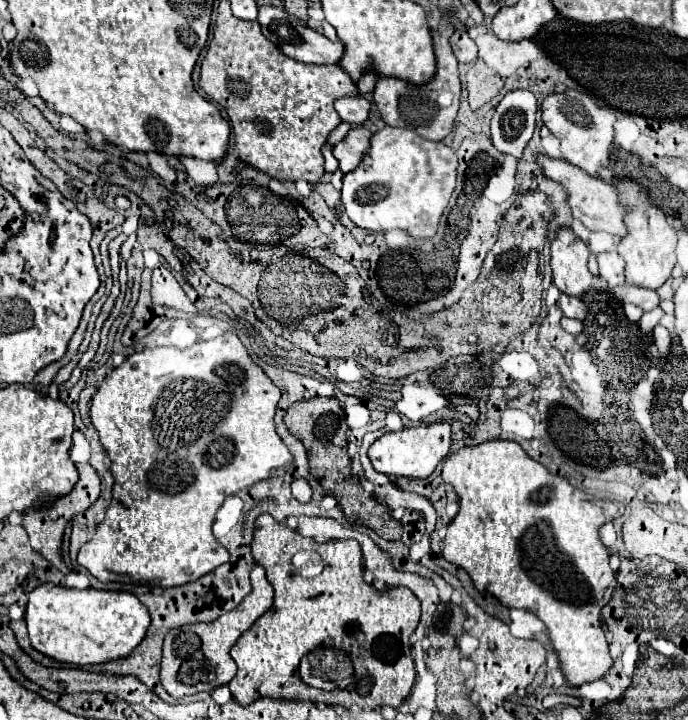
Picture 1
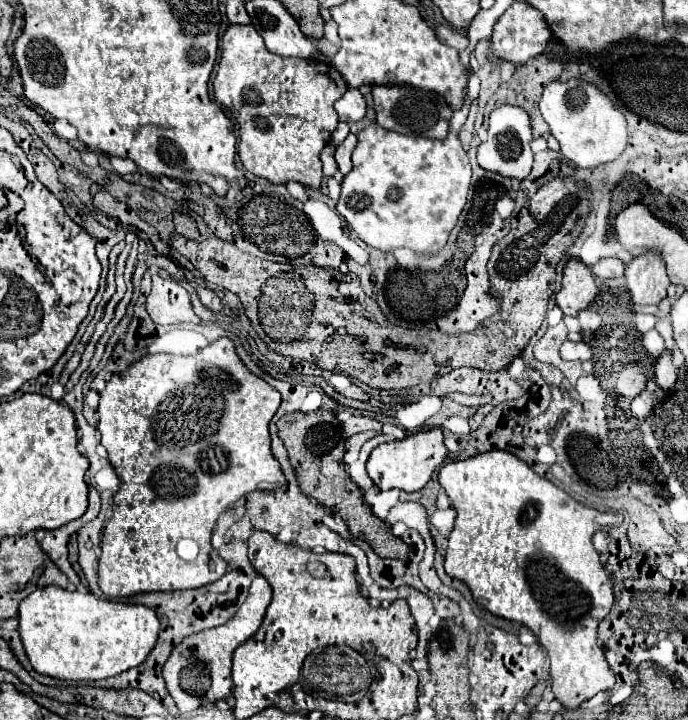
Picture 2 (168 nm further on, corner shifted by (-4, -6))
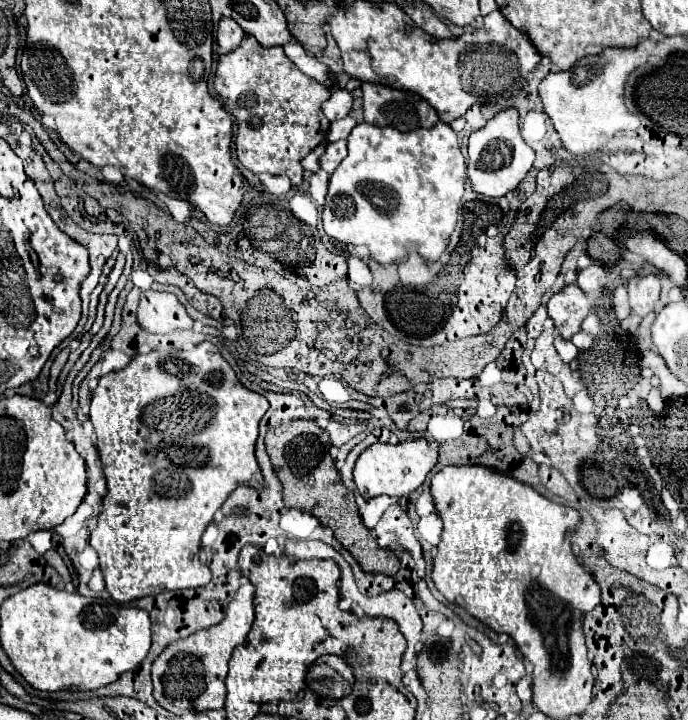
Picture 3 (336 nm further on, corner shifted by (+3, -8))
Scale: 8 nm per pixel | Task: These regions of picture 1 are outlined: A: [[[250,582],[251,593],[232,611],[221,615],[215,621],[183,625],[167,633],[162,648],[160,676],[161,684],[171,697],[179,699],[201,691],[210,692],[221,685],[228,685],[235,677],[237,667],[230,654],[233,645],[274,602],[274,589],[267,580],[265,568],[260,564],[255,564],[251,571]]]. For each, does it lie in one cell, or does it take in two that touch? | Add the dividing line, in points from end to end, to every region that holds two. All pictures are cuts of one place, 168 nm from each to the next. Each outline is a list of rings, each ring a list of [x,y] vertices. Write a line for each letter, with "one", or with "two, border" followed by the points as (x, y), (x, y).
A: one

